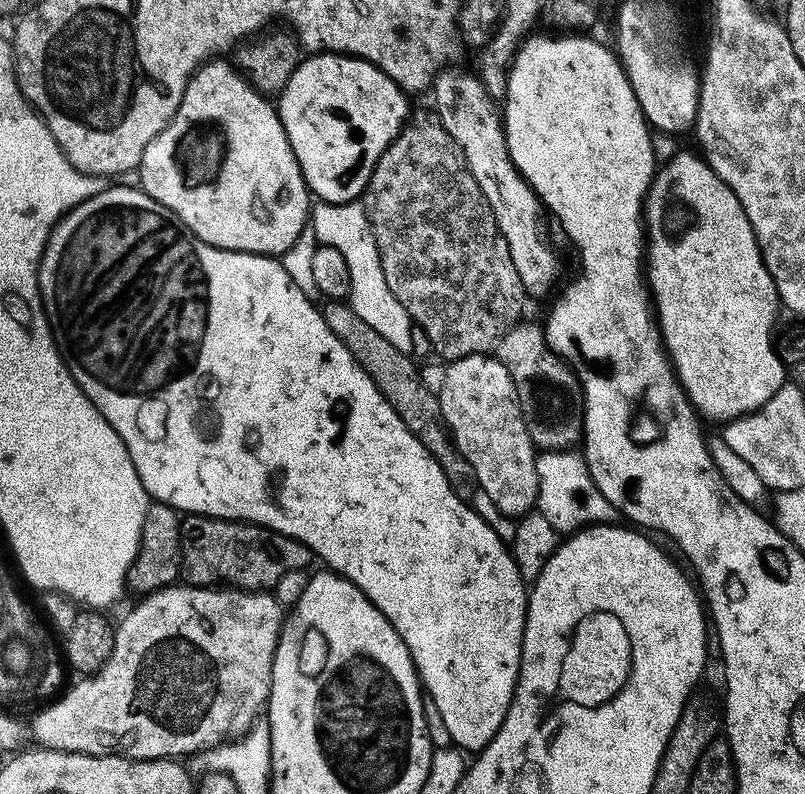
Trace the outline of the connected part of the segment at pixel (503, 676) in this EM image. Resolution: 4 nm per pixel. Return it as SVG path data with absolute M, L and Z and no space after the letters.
M109 186L106 190L94 194L94 198L84 200L76 208L71 208L69 212L63 213L59 222L52 227L52 233L44 247L44 257L40 259L40 271L38 273L40 301L43 302L44 313L49 324L52 325L52 337L55 338L56 346L64 357L64 365L68 367L74 382L78 382L78 386L84 391L86 398L101 412L102 418L106 418L106 422L121 436L121 440L129 452L129 457L133 460L138 478L141 479L141 484L151 499L162 504L169 504L184 514L215 516L217 520L235 520L246 524L259 524L271 532L281 532L284 536L294 538L299 544L305 544L312 551L313 557L320 559L321 556L328 563L325 565L337 576L342 576L351 584L356 585L372 601L374 607L395 626L396 632L403 638L404 644L408 647L408 653L412 655L412 663L416 666L416 674L422 681L422 688L427 699L432 700L434 706L438 706L438 714L442 714L442 718L446 722L446 730L450 730L453 745L461 750L485 748L502 726L504 715L508 713L508 707L512 701L512 695L516 692L516 680L520 676L520 649L524 642L524 617L528 607L525 577L521 576L520 569L516 567L509 545L505 541L504 544L500 541L499 534L474 509L464 505L467 503L456 495L440 463L428 453L426 446L422 446L422 442L418 442L418 438L414 438L414 434L410 434L410 430L404 425L402 418L398 418L398 414L394 414L390 402L386 402L386 398L382 398L378 386L374 386L374 382L370 382L366 370L362 370L362 366L358 366L358 362L354 362L350 350L346 350L346 346L342 346L342 342L338 342L335 334L328 329L324 321L323 311L319 307L315 308L308 301L307 294L292 281L291 274L280 263L279 259L271 256L257 256L254 252L227 252L225 248L210 246L190 232L185 224L181 224L169 208L163 208L157 200L150 198L150 194L146 194L143 188L139 186L133 186L133 188Z

